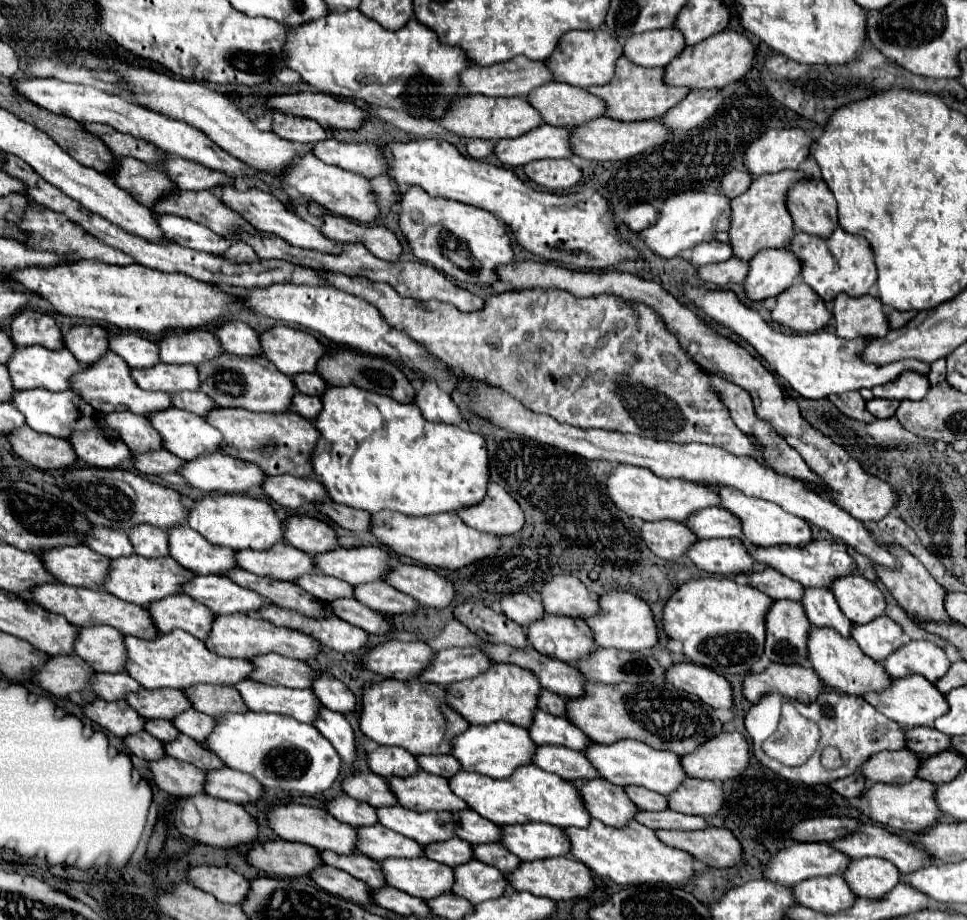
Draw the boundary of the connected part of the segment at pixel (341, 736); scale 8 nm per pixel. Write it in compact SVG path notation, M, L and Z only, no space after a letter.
M321 707L321 717L317 717L317 721L313 725L319 729L319 733L325 739L329 739L329 743L337 749L337 753L341 755L343 761L351 763L355 759L357 747L355 747L353 729L341 713Z

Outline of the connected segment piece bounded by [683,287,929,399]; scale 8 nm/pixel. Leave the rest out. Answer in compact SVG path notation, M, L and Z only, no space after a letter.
M685 287L683 293L693 301L705 315L715 319L719 325L725 325L733 329L737 335L741 335L747 343L751 343L761 357L765 357L769 363L775 363L775 373L783 377L801 397L805 399L823 399L829 393L845 393L845 391L857 391L857 389L871 389L875 385L885 385L893 379L897 379L905 371L915 371L921 375L929 373L929 365L923 361L893 361L889 365L873 365L863 361L861 353L867 345L865 339L841 339L827 331L807 333L807 335L783 335L779 331L773 331L769 323L761 319L761 315L739 303L737 295L731 291L709 291L701 287Z

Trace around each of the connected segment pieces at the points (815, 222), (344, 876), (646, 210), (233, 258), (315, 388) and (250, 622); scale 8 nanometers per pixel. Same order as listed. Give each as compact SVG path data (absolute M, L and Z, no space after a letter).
M803 179L789 187L785 205L793 217L795 229L827 237L837 229L837 203L823 179Z
M321 865L321 869L313 869L313 873L309 873L309 877L317 883L319 889L349 899L353 903L371 903L369 899L369 887L363 881L357 881L355 877L351 877L349 873L335 869L335 867L327 867Z
M635 205L623 213L615 215L625 227L629 227L629 231L639 231L649 227L655 219L657 219L657 209L651 205Z
M235 241L231 247L229 247L229 253L225 253L225 255L221 255L223 259L227 259L227 261L231 261L231 263L253 263L253 261L259 261L259 257L255 255L255 251L247 245L247 243L243 243L243 241Z
M301 373L301 377L293 377L293 383L297 385L297 391L305 395L319 397L327 389L327 383L317 373Z
M233 613L233 615L215 615L209 637L203 639L205 647L217 655L223 657L241 657L241 659L251 659L255 655L265 655L265 653L277 653L289 659L301 659L305 661L307 657L313 657L319 649L319 643L311 639L305 633L287 629L287 627L275 627L263 619L249 617L243 613Z

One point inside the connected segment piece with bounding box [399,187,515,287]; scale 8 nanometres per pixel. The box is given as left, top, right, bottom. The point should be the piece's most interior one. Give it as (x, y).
(426, 221)

